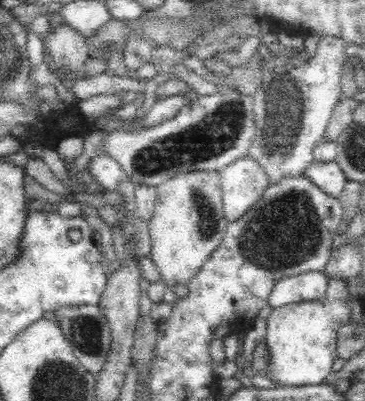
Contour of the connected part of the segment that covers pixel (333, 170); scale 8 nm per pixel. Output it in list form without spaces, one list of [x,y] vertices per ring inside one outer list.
[[[314,160],[308,165],[303,175],[314,186],[334,199],[340,199],[346,181],[348,181],[345,173],[335,161],[322,163]]]

